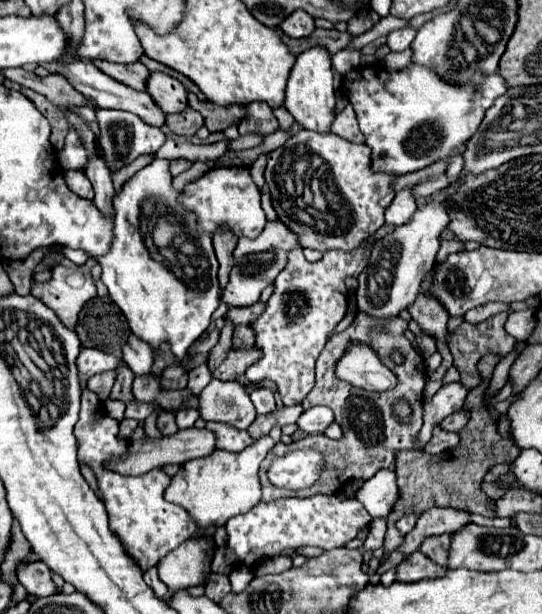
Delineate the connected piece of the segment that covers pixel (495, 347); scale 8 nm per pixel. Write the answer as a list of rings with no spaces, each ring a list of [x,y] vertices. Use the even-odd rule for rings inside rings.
[[[497,313],[497,315],[493,315],[493,317],[489,317],[487,321],[477,323],[477,325],[463,321],[455,331],[447,333],[447,345],[449,345],[449,351],[451,351],[451,355],[453,355],[453,365],[457,367],[459,375],[461,375],[461,385],[463,385],[467,391],[471,391],[471,389],[475,389],[475,387],[479,387],[479,385],[483,383],[483,377],[481,377],[479,371],[477,371],[477,363],[479,363],[479,359],[481,359],[483,355],[495,353],[495,355],[505,357],[507,353],[513,351],[513,347],[515,347],[517,341],[515,341],[513,337],[509,337],[509,335],[503,333],[503,323],[505,323],[505,319],[507,319],[507,313]]]

